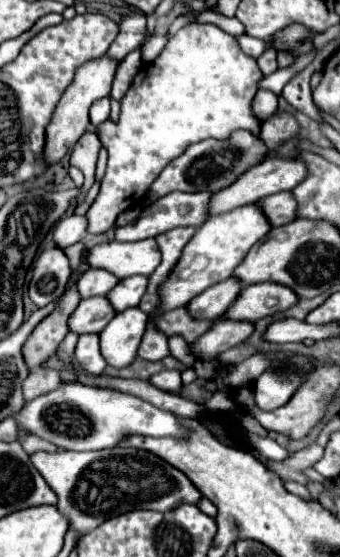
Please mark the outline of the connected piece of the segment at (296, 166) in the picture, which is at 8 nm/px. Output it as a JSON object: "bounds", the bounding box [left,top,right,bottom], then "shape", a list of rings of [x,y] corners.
{"bounds":[210,158,306,214],"shape":[[[270,158],[270,160],[264,160],[262,164],[250,168],[246,174],[242,174],[234,184],[230,184],[228,188],[216,192],[212,196],[212,202],[210,202],[210,214],[222,214],[222,212],[230,212],[238,206],[244,206],[244,204],[252,204],[252,202],[258,202],[270,194],[276,194],[276,192],[282,192],[282,190],[292,190],[294,186],[298,186],[302,180],[306,178],[306,164],[304,160],[300,158]]]}

